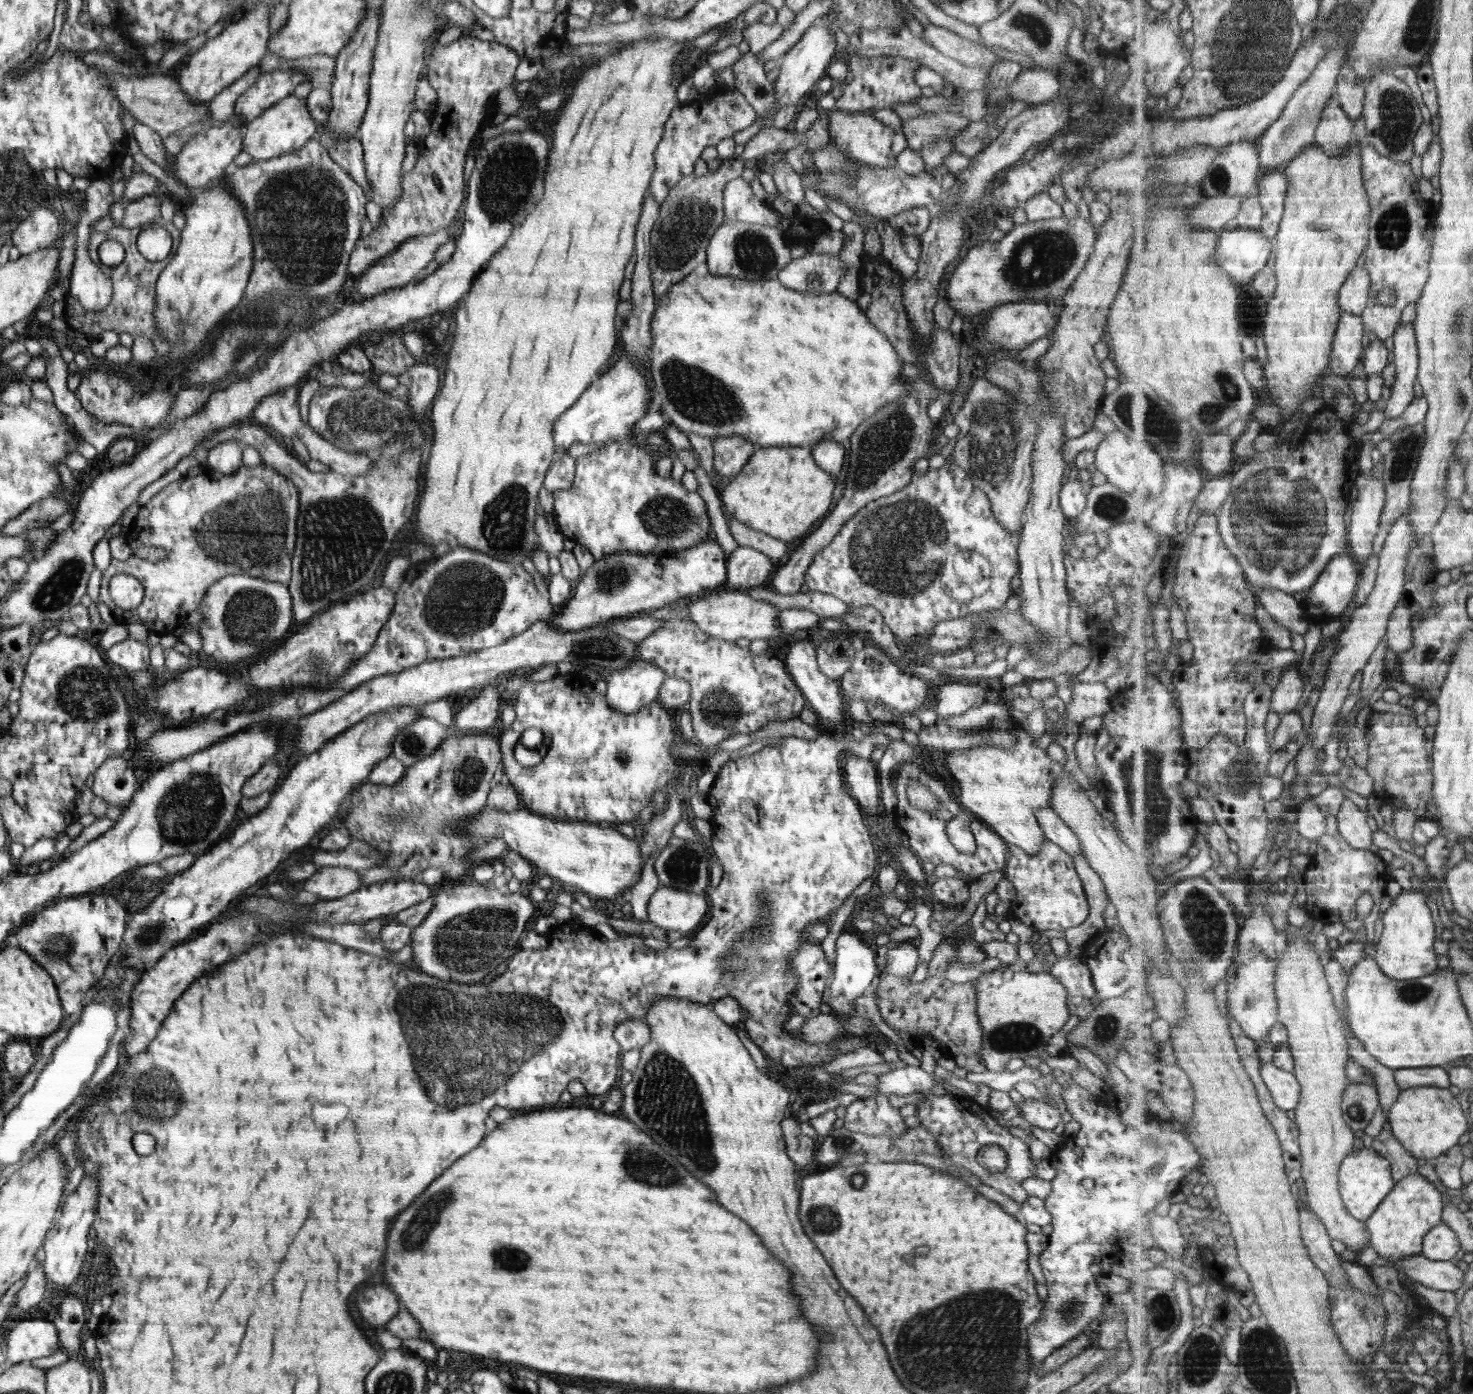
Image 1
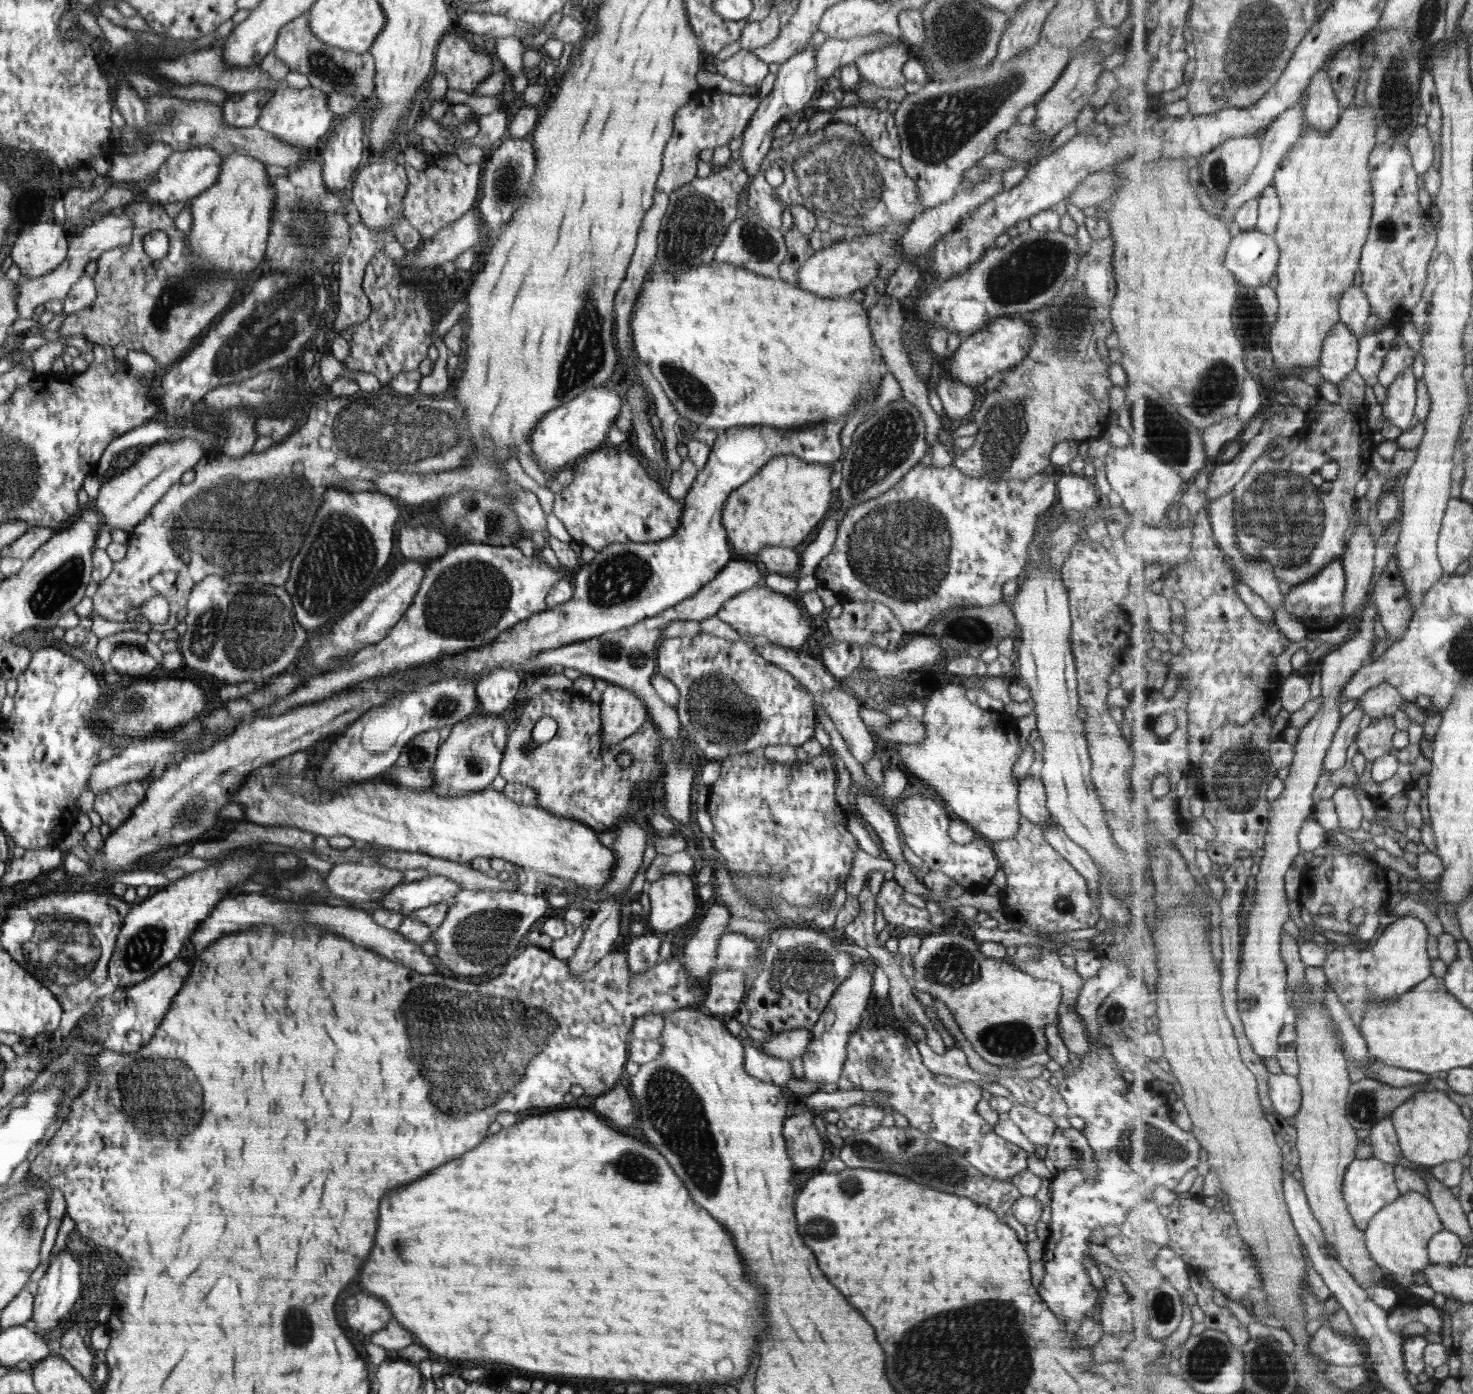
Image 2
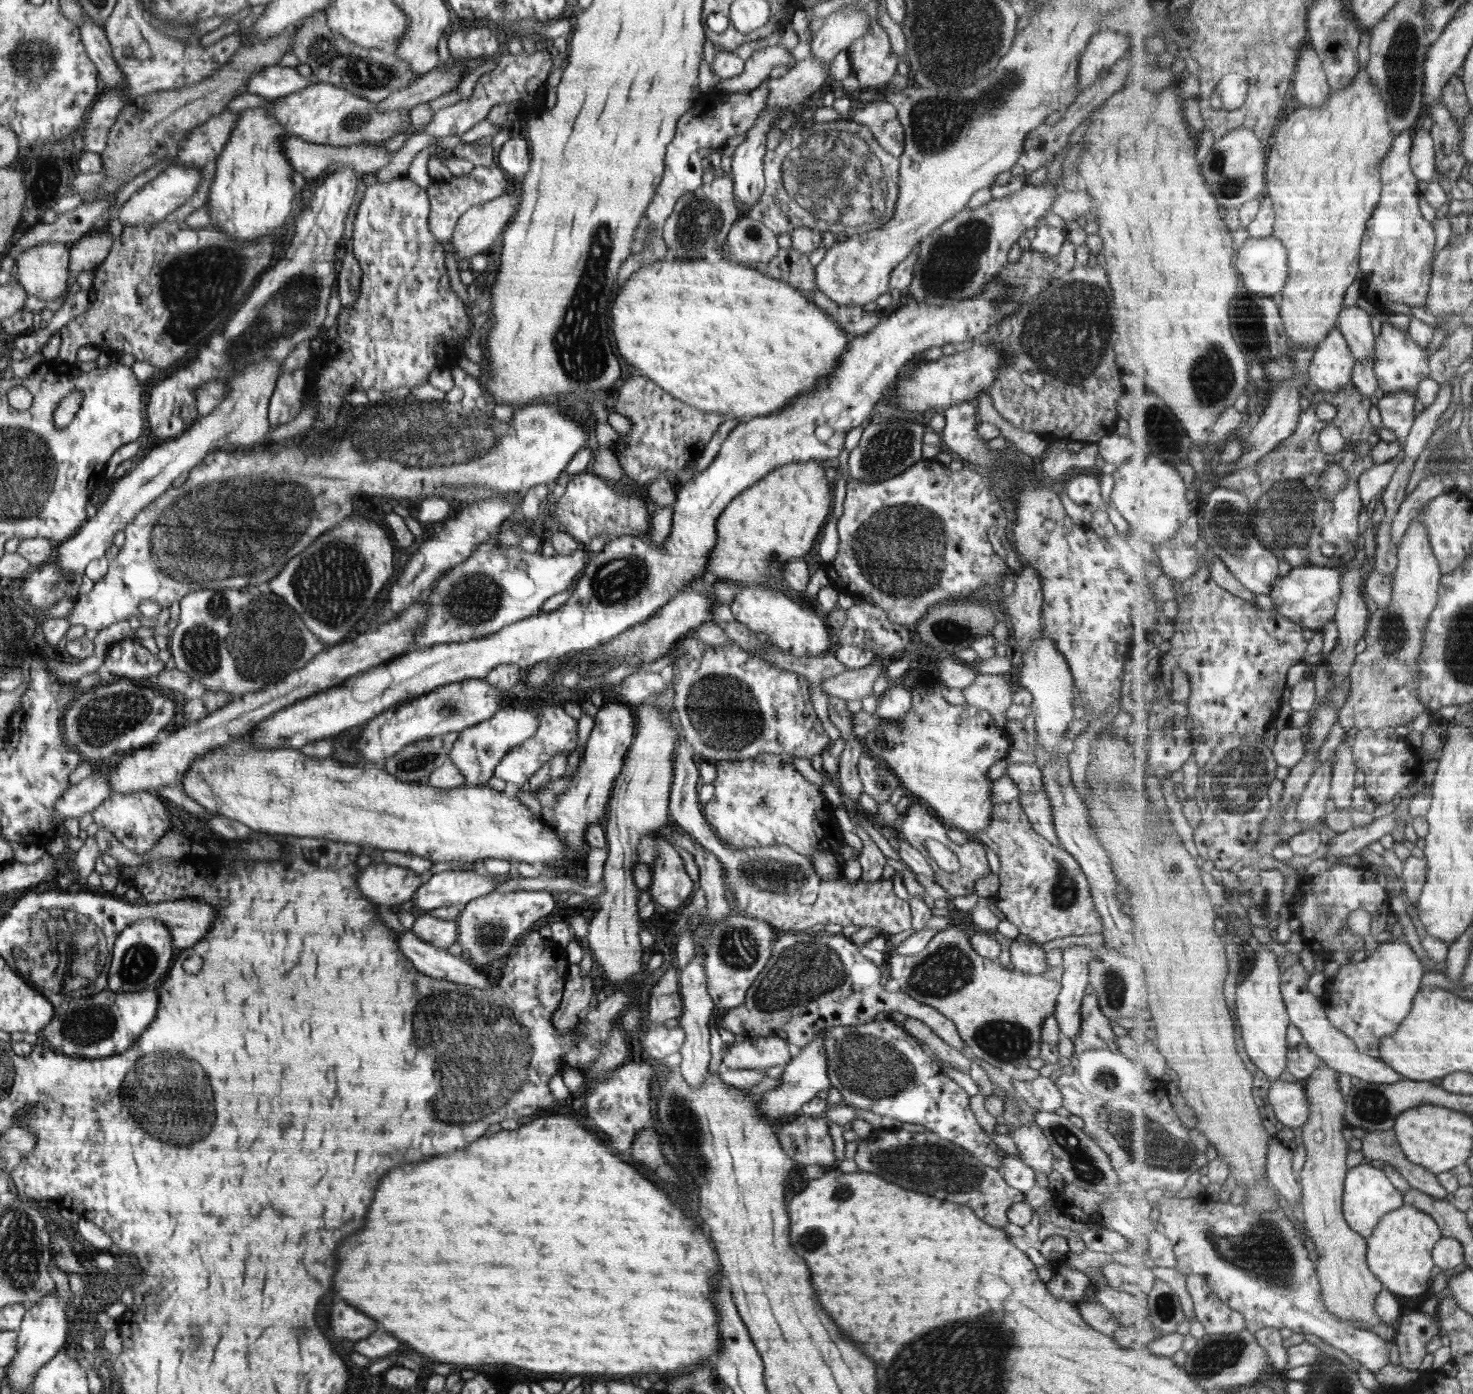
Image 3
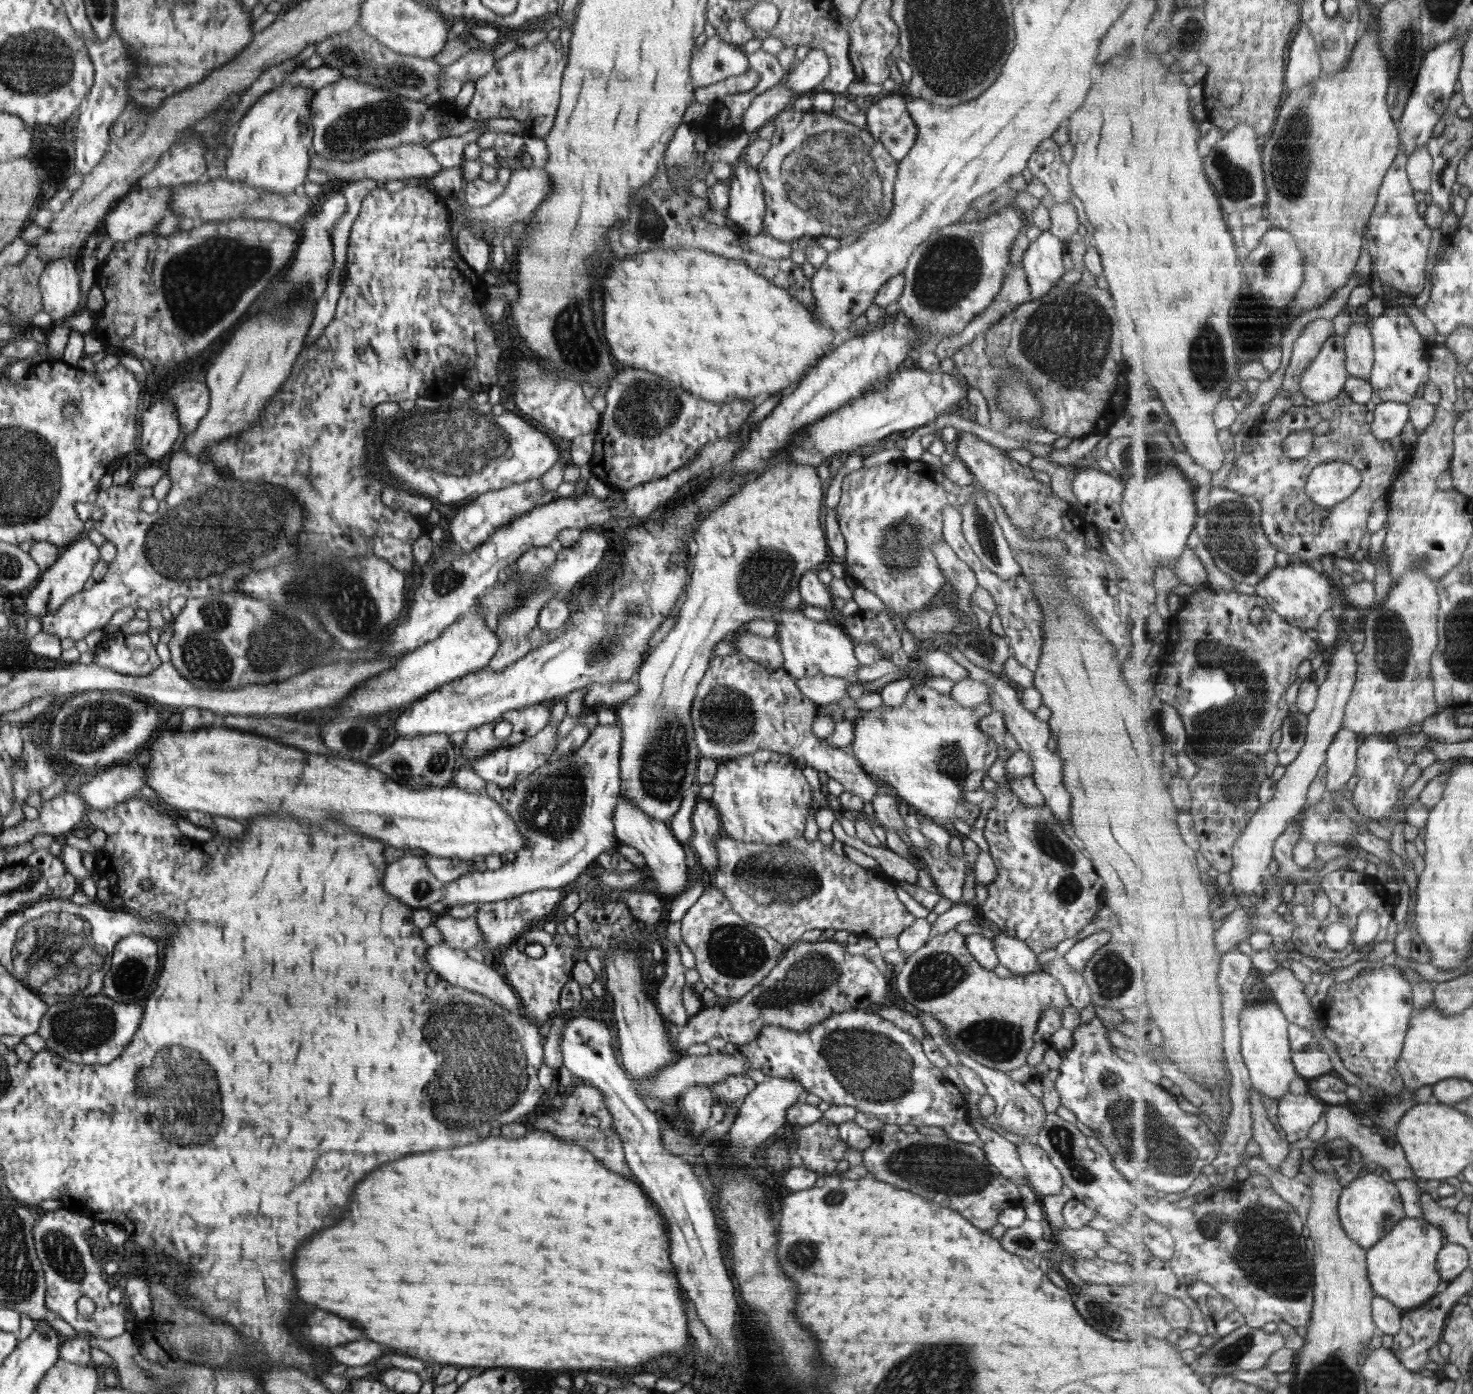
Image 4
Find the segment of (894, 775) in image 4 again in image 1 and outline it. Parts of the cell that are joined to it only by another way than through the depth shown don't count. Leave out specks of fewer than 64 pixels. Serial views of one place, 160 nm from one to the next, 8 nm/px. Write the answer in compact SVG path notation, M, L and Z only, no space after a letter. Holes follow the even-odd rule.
M946 684L940 688L936 712L938 716L956 716L968 712L974 706L980 706L990 699L992 693L977 684ZM1016 721L1013 724L1017 728L1017 743L1011 748L1003 746L979 746L968 750L944 750L946 757L946 768L954 780L960 784L961 796L957 799L962 810L970 811L974 818L982 821L990 830L1002 837L1007 844L1022 847L1026 852L1036 854L1045 841L1045 834L1035 815L1037 808L1051 806L1053 788L1055 782L1063 774L1063 764L1048 757L1044 749L1037 747L1032 737L1028 735L1024 726Z

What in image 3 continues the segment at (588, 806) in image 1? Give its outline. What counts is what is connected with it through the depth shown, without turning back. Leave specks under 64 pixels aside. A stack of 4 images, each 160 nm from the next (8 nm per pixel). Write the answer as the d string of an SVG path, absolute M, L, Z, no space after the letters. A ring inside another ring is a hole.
M545 705L538 710L538 728L529 739L511 748L494 768L493 776L504 782L512 782L518 787L524 786L537 770L559 752L571 753L578 746L578 720L564 711L563 705Z

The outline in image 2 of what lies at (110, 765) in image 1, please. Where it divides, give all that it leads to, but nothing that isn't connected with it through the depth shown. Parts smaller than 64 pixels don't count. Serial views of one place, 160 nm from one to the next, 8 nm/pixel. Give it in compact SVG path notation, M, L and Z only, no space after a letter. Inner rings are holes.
M124 783L109 788L106 792L96 793L93 809L104 823L111 826L112 831L116 831L131 818L135 808L146 796L146 783Z

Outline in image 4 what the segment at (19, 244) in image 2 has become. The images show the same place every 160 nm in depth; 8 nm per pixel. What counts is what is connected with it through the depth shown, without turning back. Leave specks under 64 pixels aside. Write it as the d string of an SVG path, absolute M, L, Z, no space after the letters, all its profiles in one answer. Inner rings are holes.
M72 258L54 259L47 264L39 280L43 295L43 311L50 314L55 323L72 316L74 310L80 304L80 276L76 274L76 266L72 264Z

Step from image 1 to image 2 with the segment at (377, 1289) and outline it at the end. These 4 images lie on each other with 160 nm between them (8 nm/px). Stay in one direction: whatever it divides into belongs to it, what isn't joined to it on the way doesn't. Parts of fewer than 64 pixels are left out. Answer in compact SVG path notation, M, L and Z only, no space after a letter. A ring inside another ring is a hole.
M360 1292L344 1302L346 1324L364 1334L372 1334L386 1328L390 1318L392 1318L390 1308L384 1304L384 1300L376 1300L376 1296Z

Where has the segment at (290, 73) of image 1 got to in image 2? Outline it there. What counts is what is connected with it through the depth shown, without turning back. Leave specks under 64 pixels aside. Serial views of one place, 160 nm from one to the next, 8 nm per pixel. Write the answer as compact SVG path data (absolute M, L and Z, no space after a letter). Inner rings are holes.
M266 89L233 93L233 96L221 104L225 121L233 127L256 126L264 105L274 93L274 91L267 91Z

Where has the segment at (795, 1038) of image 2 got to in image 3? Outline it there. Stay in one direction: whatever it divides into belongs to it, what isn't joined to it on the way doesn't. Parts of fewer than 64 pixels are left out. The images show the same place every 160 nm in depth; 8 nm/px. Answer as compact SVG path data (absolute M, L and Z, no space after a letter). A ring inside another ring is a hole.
M780 1037L745 1038L740 1043L726 1046L722 1066L731 1069L765 1069L787 1065L792 1054L789 1042Z

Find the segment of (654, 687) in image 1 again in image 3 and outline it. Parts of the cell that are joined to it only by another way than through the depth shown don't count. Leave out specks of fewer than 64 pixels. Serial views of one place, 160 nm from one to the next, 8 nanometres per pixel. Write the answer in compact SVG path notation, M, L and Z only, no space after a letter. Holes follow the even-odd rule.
M618 700L608 701L599 708L590 739L581 755L576 771L569 777L563 775L560 780L543 786L539 792L528 792L524 786L519 787L517 796L537 819L542 819L552 827L561 839L568 843L571 853L582 858L587 824L604 826L607 818L608 802L611 797L617 776L621 773L625 754L632 744L637 718L634 708Z

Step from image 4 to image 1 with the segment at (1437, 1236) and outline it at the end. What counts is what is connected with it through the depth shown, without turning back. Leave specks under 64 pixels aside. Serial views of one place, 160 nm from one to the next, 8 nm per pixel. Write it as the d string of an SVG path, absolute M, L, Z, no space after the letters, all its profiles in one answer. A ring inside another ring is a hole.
M1419 1171L1417 1173L1410 1174L1404 1180L1400 1180L1395 1190L1388 1195L1387 1199L1384 1199L1379 1210L1367 1220L1370 1230L1373 1232L1372 1246L1378 1251L1382 1261L1387 1262L1388 1258L1390 1260L1396 1260L1423 1254L1427 1234L1445 1221L1447 1204L1446 1200L1444 1200L1442 1190L1430 1180L1431 1178L1420 1174Z

